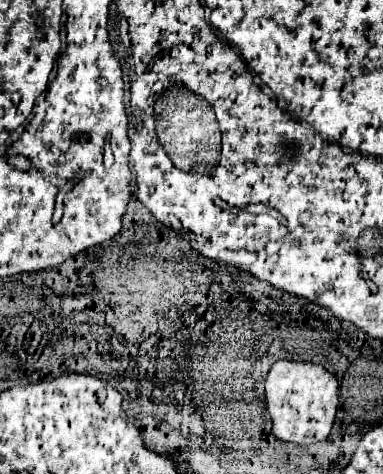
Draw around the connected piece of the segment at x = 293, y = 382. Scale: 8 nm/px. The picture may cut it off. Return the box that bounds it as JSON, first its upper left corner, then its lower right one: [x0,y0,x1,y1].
[266,360,338,446]

